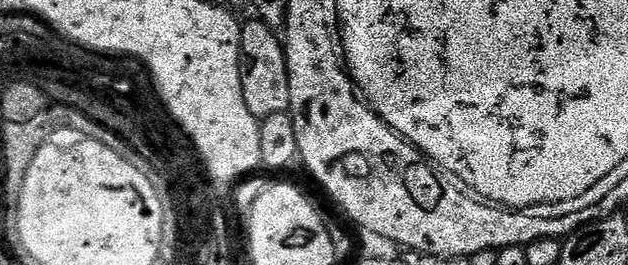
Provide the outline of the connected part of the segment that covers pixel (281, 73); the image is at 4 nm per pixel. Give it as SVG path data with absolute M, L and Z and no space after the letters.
M251 17L239 29L239 72L245 105L253 117L262 121L273 113L290 108L287 58L283 52L283 40L276 28L270 27L258 17Z

